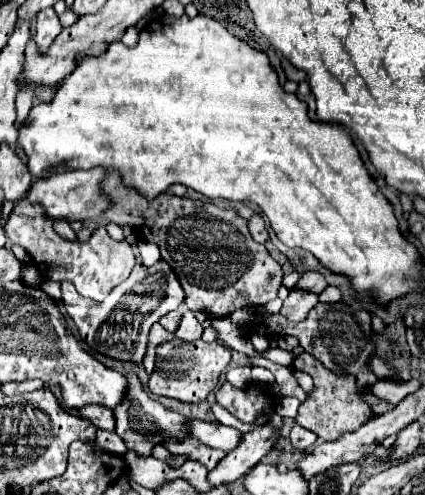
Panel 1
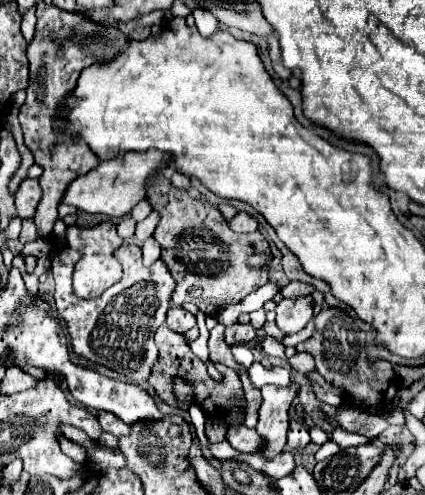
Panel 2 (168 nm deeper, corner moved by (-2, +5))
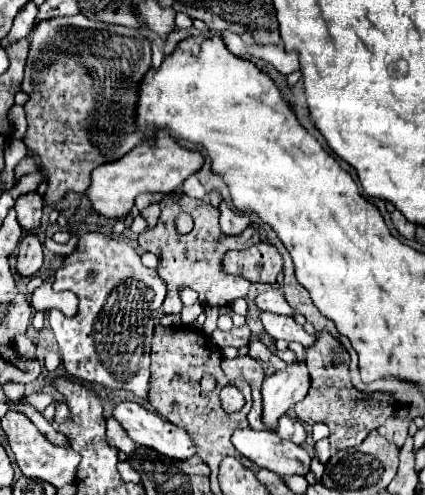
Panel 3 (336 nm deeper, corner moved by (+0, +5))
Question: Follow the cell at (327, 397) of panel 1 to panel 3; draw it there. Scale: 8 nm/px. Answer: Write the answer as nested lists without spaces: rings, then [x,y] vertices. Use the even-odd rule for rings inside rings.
[[[252,341],[249,343],[248,355],[256,360],[269,362],[276,369],[282,369],[287,366],[287,363],[275,356],[269,348],[267,348],[261,341]]]

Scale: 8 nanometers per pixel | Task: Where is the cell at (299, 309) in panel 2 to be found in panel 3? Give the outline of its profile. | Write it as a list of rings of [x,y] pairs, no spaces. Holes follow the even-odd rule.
[[[270,311],[260,313],[260,321],[264,329],[274,337],[274,339],[284,339],[284,341],[298,341],[304,347],[310,347],[314,343],[314,335],[308,335],[302,325],[294,321],[290,315],[278,315]]]

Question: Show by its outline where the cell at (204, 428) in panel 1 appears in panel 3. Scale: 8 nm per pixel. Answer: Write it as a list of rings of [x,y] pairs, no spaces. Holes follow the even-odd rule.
[[[238,429],[232,435],[232,445],[254,465],[266,467],[280,477],[290,473],[306,475],[310,471],[310,455],[300,445],[282,441],[276,431]]]

